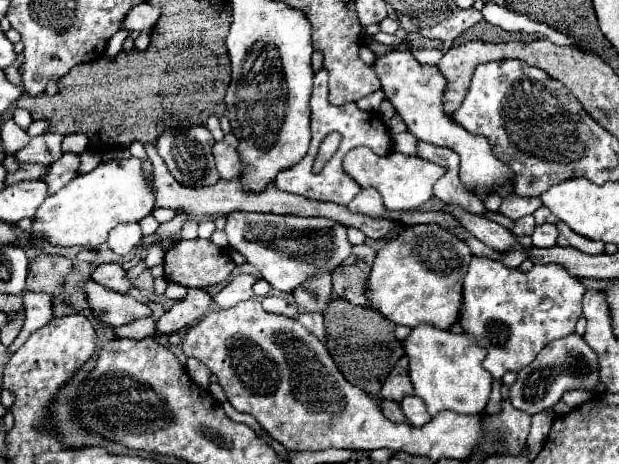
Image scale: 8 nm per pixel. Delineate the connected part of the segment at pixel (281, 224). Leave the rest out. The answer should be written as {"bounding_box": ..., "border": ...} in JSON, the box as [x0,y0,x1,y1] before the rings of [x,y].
{"bounding_box":[225,212,351,292],"border":[[[231,212],[227,214],[225,234],[227,234],[229,246],[235,252],[239,252],[253,268],[257,268],[263,280],[267,280],[275,290],[281,290],[281,292],[293,292],[307,278],[317,276],[321,272],[331,272],[337,264],[341,264],[351,254],[347,228],[327,218],[301,218],[301,216],[281,216],[281,214],[261,214],[261,212]]]}

